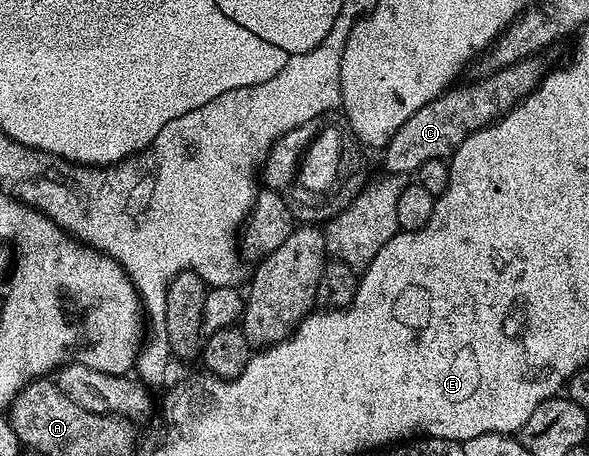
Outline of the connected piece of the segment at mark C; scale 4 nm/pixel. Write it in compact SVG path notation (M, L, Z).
M537 55L529 56L512 66L499 68L475 79L475 84L470 84L467 88L451 86L432 103L420 106L420 110L416 110L416 114L412 114L412 118L408 118L408 122L404 122L404 126L400 126L396 134L392 134L381 153L382 160L386 163L385 171L390 174L414 174L420 166L424 166L424 162L446 160L453 156L460 142L468 138L468 134L494 123L541 82L544 67L539 60Z

